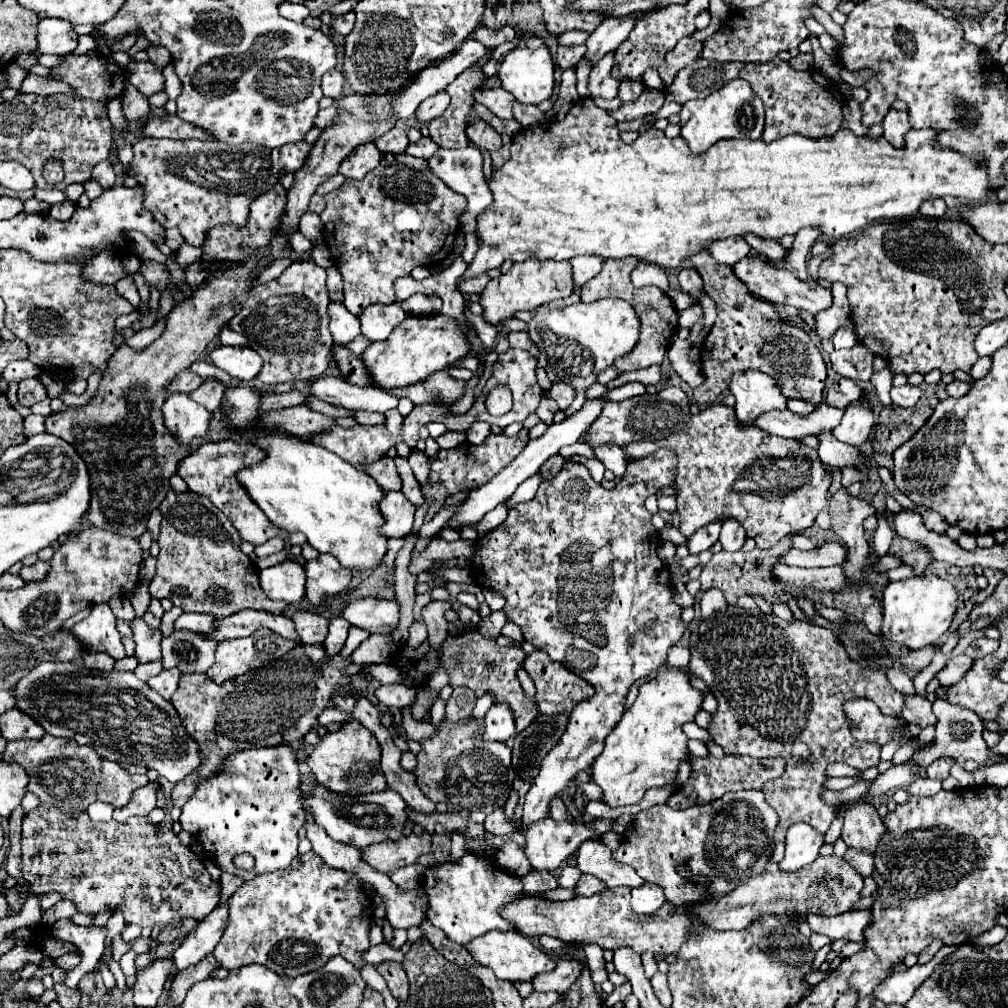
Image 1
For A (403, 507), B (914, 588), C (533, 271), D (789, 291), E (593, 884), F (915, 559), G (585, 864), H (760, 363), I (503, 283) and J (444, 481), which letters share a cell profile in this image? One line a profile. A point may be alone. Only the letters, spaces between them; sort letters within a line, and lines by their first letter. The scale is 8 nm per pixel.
A
B
C I
D
E
F
G
H
J

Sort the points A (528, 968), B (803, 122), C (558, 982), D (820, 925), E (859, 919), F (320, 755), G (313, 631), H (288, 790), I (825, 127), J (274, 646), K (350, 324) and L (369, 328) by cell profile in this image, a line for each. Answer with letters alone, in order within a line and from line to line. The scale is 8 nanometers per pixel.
A
B I
C
D E
F
G
H
J
K
L

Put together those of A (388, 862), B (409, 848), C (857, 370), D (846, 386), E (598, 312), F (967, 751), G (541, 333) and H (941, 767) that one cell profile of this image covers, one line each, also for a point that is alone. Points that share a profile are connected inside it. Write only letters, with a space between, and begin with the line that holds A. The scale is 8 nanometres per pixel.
A B
C
D
E G
F
H

